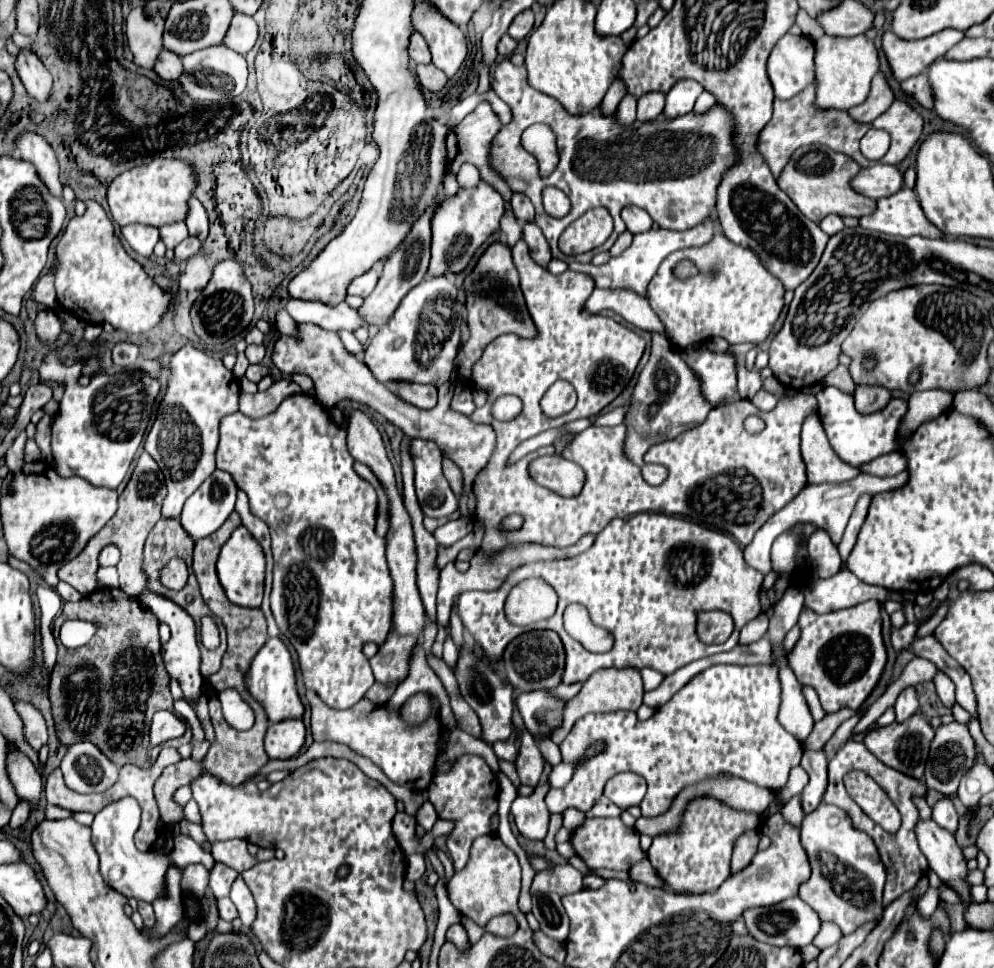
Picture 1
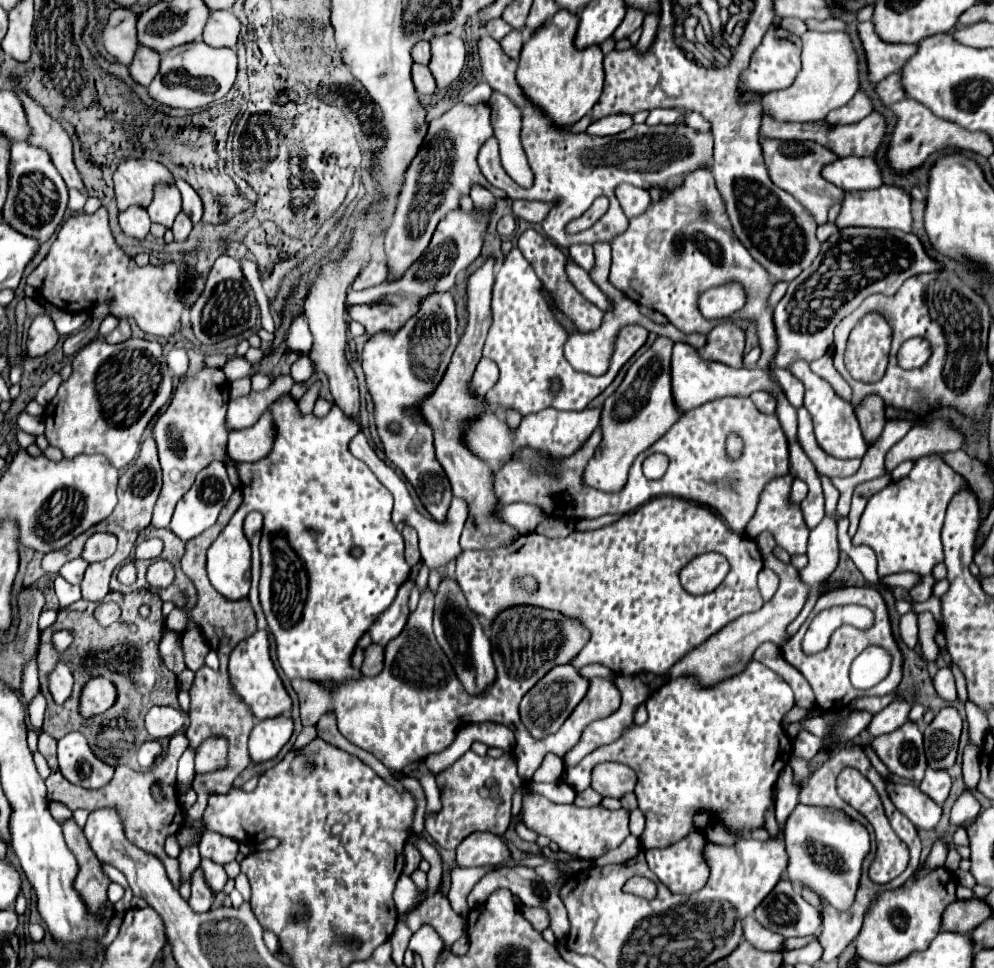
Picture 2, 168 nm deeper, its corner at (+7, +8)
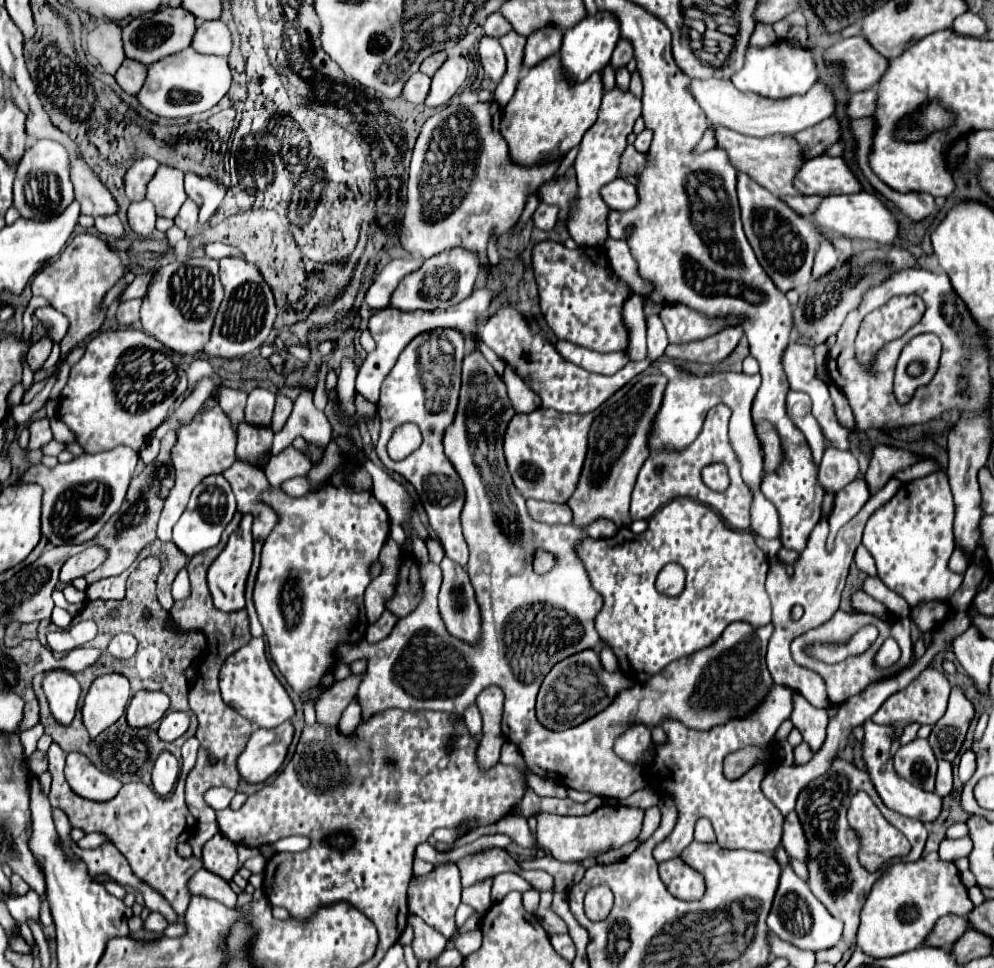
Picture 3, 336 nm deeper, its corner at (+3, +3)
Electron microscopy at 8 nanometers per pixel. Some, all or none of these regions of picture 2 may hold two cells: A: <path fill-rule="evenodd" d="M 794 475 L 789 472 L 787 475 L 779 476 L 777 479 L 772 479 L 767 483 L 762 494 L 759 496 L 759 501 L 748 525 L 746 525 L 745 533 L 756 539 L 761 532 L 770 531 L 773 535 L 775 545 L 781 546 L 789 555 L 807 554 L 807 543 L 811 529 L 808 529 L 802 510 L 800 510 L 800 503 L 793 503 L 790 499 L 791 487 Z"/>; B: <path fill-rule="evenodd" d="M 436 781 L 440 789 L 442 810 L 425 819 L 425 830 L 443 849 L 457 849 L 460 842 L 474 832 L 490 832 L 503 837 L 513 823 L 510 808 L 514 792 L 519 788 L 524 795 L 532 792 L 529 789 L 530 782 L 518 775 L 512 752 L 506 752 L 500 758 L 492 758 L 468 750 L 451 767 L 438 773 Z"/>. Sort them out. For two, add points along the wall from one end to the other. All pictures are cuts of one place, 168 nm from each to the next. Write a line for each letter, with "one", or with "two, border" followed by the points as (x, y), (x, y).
A: one
B: one

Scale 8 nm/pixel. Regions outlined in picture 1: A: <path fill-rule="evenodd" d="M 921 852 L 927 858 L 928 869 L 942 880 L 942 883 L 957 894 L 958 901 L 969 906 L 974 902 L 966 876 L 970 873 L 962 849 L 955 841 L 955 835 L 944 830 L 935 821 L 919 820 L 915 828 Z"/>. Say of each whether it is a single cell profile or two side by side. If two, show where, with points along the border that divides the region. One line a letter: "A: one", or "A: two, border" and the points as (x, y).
A: one

